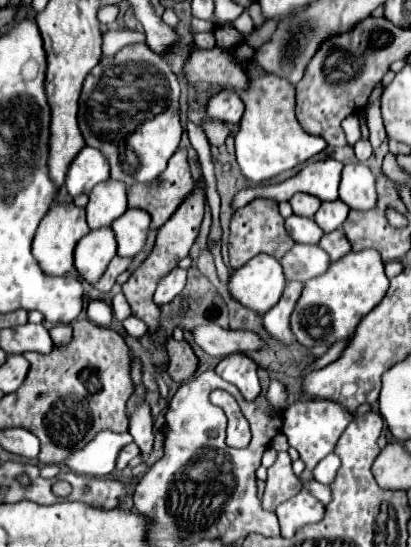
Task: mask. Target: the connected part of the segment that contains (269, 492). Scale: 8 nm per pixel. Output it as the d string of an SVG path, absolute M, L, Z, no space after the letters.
M280 452L276 462L267 469L267 479L262 506L274 510L278 504L300 492L300 478L292 472L292 460L288 452Z

